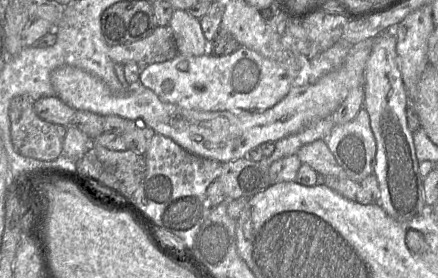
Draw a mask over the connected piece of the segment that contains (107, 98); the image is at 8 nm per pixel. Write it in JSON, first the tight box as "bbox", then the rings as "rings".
{"bbox":[50,38,375,163],"rings":[[[367,38],[352,46],[343,65],[333,72],[322,76],[317,82],[303,86],[293,85],[288,94],[275,106],[260,112],[230,112],[230,111],[199,111],[162,101],[152,90],[144,87],[139,81],[130,84],[133,90],[126,94],[114,94],[98,77],[76,67],[61,66],[50,76],[55,94],[64,103],[76,111],[89,111],[103,117],[117,115],[128,120],[142,120],[146,126],[156,133],[172,139],[184,150],[222,163],[246,157],[247,153],[265,142],[276,142],[286,136],[297,133],[304,127],[332,115],[345,100],[351,89],[363,86],[364,72],[371,54],[375,38]]]}

